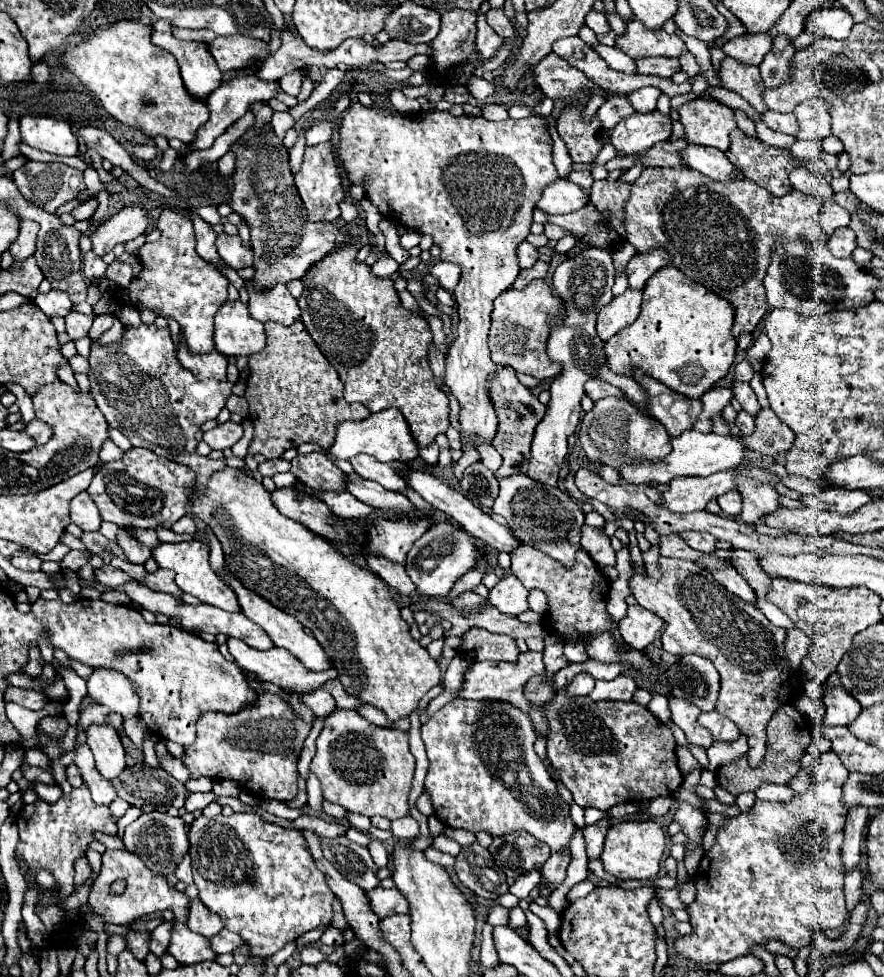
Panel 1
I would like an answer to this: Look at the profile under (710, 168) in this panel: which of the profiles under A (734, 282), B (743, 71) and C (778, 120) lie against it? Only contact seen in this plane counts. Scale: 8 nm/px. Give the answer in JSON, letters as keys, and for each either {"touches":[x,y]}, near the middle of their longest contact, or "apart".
{"A":{"touches":[710,178]},"B":"apart","C":"apart"}

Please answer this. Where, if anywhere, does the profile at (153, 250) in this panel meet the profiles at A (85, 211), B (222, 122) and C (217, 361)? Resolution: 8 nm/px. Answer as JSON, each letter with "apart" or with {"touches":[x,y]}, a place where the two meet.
{"A":"apart","B":"apart","C":{"touches":[195,353]}}

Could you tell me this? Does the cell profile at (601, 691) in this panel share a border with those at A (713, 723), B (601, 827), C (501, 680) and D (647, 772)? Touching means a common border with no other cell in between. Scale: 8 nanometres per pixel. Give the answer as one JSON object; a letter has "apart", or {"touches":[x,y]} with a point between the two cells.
{"A":"apart","B":"apart","C":"apart","D":{"touches":[608,700]}}

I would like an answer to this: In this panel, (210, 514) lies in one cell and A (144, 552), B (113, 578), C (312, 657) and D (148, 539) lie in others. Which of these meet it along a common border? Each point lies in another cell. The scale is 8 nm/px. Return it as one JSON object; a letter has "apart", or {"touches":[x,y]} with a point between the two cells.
{"A":"apart","B":"apart","C":{"touches":[264,598]},"D":"apart"}

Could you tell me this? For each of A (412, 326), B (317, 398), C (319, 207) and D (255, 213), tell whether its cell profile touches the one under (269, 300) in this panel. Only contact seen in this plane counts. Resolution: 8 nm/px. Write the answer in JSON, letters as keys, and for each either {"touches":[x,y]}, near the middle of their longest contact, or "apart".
{"A":{"touches":[299,308]},"B":{"touches":[281,323]},"C":"apart","D":{"touches":[265,287]}}

